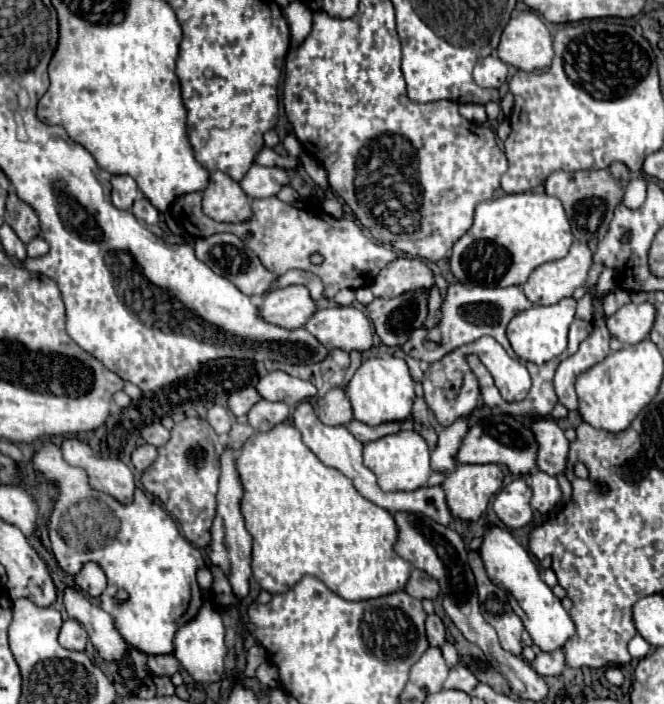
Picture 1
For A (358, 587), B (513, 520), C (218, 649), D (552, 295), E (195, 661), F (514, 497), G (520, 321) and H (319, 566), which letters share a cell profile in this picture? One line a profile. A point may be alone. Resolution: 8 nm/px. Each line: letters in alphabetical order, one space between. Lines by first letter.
A H
B F
C E
D
G

